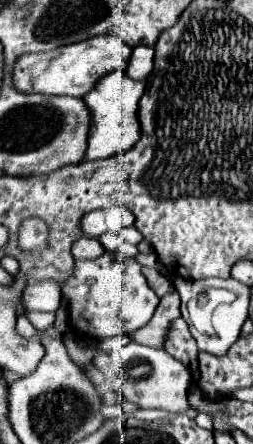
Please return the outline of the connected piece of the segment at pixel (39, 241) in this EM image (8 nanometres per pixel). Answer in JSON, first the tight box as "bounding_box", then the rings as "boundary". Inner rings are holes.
{"bounding_box":[19,219,47,251],"boundary":[[[25,219],[19,231],[19,247],[25,251],[43,249],[47,245],[47,225],[39,219]]]}

